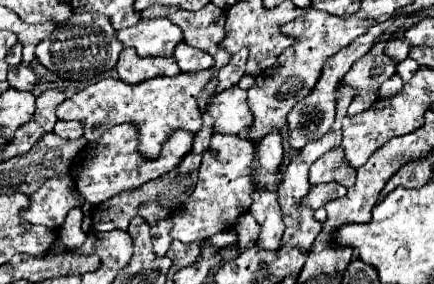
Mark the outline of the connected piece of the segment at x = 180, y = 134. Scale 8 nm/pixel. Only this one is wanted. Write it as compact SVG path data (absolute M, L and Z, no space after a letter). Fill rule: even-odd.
M124 122L124 124L116 124L110 130L106 130L106 134L102 134L102 138L98 142L90 142L82 148L82 152L74 158L70 172L78 186L80 196L86 202L102 204L104 200L108 200L124 190L134 190L134 188L142 186L142 182L148 182L150 178L158 178L158 176L170 172L190 152L194 134L190 134L186 130L174 130L168 136L168 140L162 144L160 156L154 160L144 158L138 152L138 138L140 138L138 126Z

